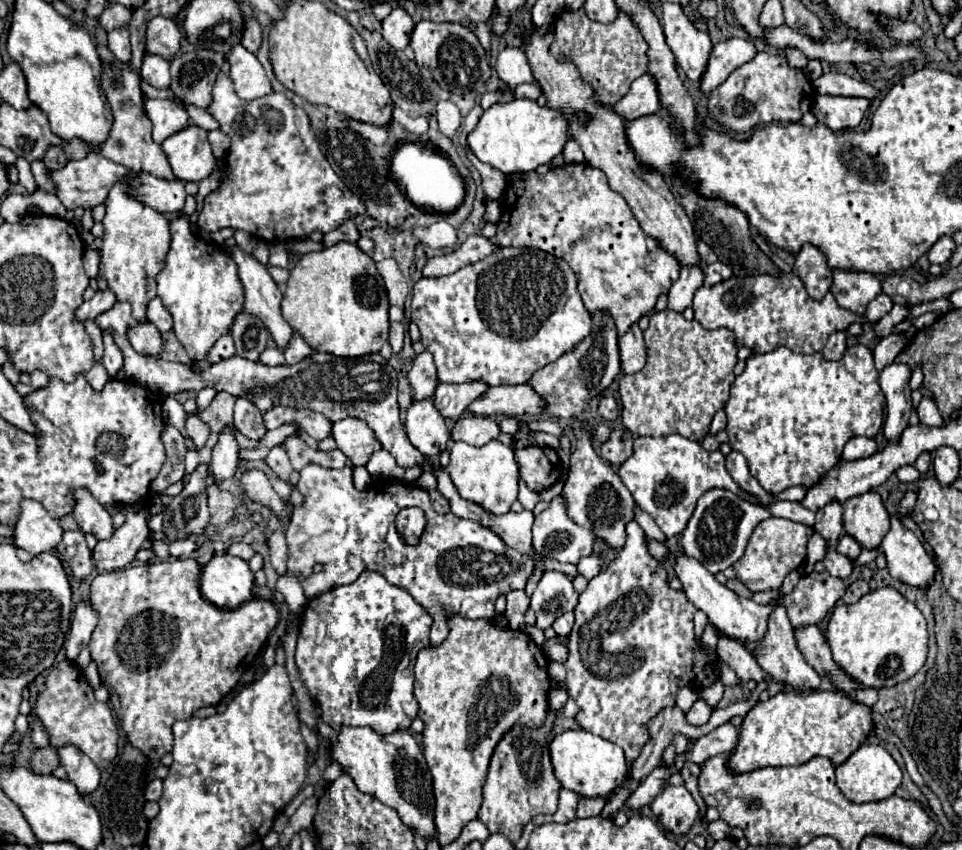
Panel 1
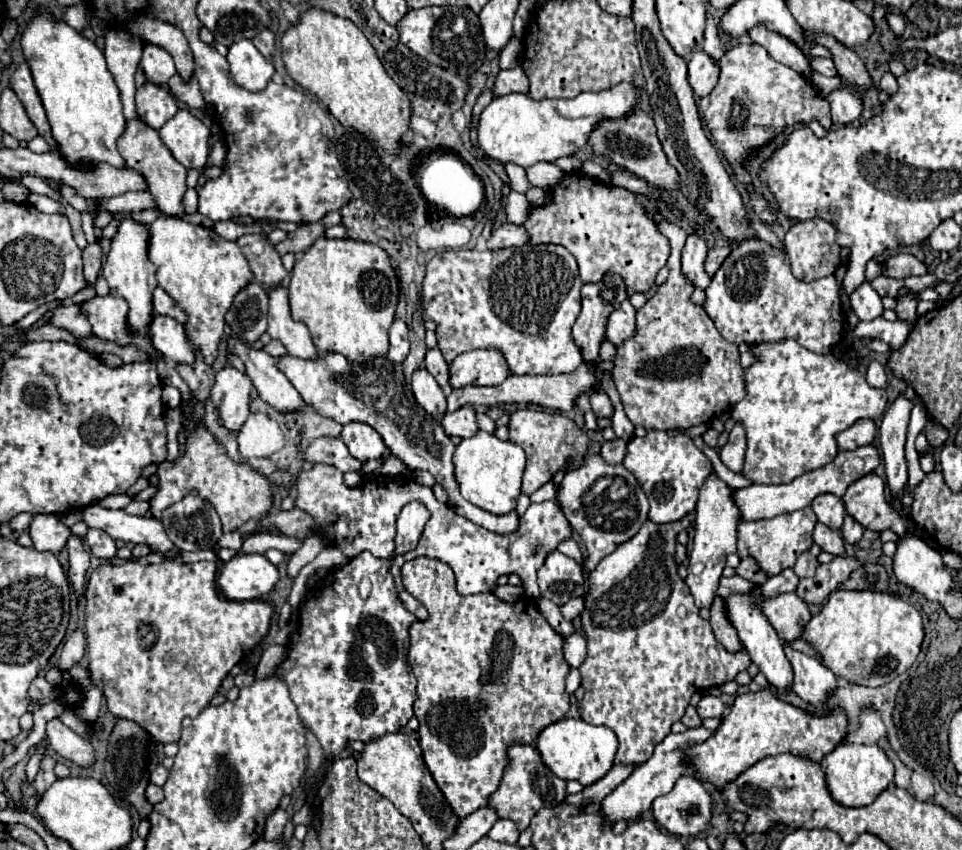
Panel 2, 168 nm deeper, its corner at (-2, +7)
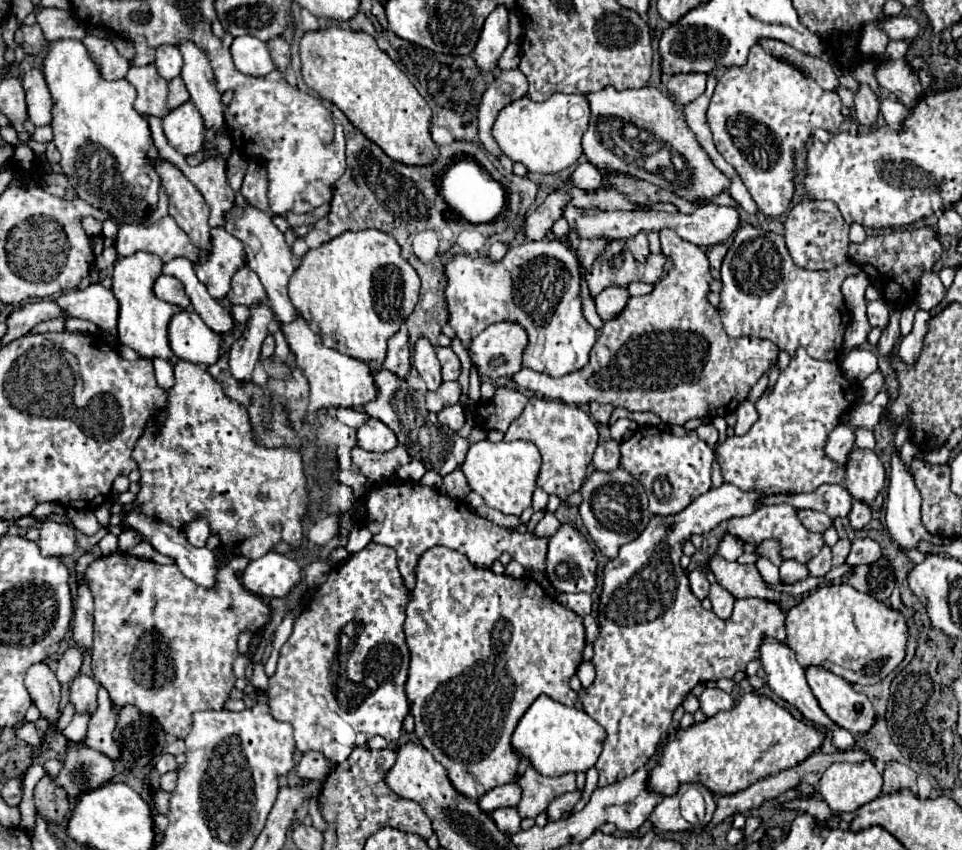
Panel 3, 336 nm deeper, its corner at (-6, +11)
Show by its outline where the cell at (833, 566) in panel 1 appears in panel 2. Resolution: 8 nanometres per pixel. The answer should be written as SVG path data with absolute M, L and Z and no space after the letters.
M818 522L818 524L814 526L814 530L812 530L812 538L814 538L814 542L816 542L822 550L826 550L826 552L830 552L830 554L836 554L836 556L842 556L842 554L844 554L844 540L842 540L840 532L828 528L826 524Z

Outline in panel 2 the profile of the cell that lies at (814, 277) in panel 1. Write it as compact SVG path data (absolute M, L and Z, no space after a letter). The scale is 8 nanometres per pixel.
M818 216L794 222L792 228L786 232L784 250L790 258L794 276L802 282L814 282L818 278L834 274L836 266L840 264L840 246L836 242L836 228Z

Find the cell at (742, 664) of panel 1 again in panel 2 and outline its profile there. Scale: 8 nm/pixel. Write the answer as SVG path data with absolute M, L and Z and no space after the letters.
M716 596L712 606L710 606L710 626L714 630L714 636L724 644L726 650L738 652L738 648L742 644L740 644L740 638L736 634L736 628L730 624L730 620L726 616L726 604L720 596Z

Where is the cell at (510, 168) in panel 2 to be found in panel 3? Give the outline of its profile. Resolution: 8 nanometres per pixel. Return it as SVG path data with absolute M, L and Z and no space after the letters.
M512 68L512 70L502 70L502 74L482 94L482 102L478 108L478 136L480 136L480 142L484 144L484 148L496 158L502 156L502 150L498 148L498 144L492 138L492 124L494 124L498 112L506 104L526 96L526 92L528 92L526 76L522 76L520 68Z

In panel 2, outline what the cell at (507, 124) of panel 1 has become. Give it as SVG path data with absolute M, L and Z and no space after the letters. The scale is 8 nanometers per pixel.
M618 84L618 88L604 92L582 92L576 98L552 98L552 100L532 100L526 94L508 94L490 102L482 112L478 126L480 148L500 160L514 162L522 168L530 168L536 162L554 162L562 156L576 154L586 146L586 136L602 118L626 116L630 108L640 102L640 88L632 84Z

